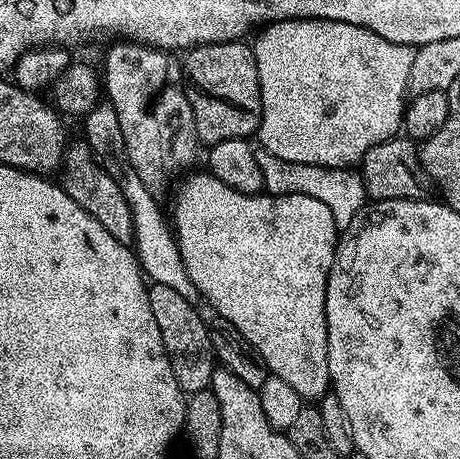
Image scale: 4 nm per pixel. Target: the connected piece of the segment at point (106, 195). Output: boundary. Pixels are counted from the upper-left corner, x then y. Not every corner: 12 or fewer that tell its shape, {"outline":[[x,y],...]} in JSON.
{"outline":[[70,142],[59,182],[115,241],[133,243],[135,221],[112,170]]}

